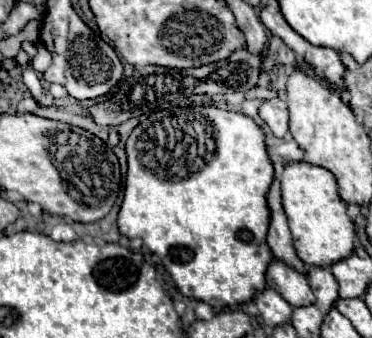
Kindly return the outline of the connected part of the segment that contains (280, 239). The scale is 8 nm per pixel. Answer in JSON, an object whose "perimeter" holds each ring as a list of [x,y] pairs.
{"perimeter":[[[275,178],[269,192],[267,192],[267,206],[271,212],[271,224],[267,232],[267,244],[273,252],[273,256],[279,256],[279,260],[287,260],[291,268],[299,268],[299,272],[305,272],[305,264],[295,256],[291,232],[287,228],[287,218],[281,206],[281,192],[279,192],[279,180]]]}

